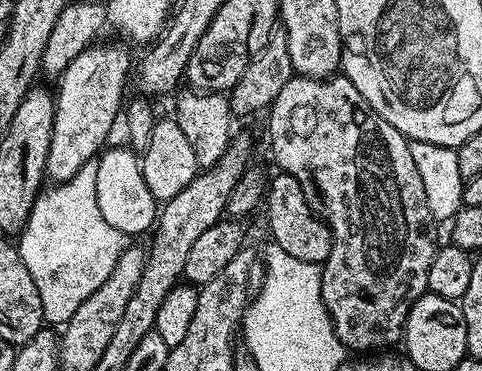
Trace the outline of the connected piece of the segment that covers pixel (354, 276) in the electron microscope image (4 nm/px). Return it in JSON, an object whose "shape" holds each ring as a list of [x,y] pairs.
{"shape":[[[332,75],[329,77],[301,77],[294,76],[281,87],[281,95],[271,104],[269,110],[271,122],[267,129],[271,132],[271,153],[275,156],[278,168],[284,173],[293,175],[297,183],[301,183],[301,191],[305,191],[305,199],[312,213],[317,217],[322,217],[331,229],[331,250],[327,260],[322,262],[321,268],[323,278],[321,279],[321,295],[327,308],[327,314],[335,325],[337,339],[348,351],[363,349],[359,351],[383,351],[388,347],[395,347],[400,344],[404,336],[404,325],[410,308],[417,303],[420,296],[427,293],[427,280],[429,279],[429,263],[433,263],[433,255],[437,248],[435,241],[435,228],[437,222],[433,214],[429,211],[429,202],[425,199],[425,186],[421,183],[421,175],[417,175],[417,163],[413,163],[411,147],[406,137],[397,127],[385,123],[381,115],[377,115],[365,103],[361,91],[353,87],[353,83],[348,77],[342,75]]]}

